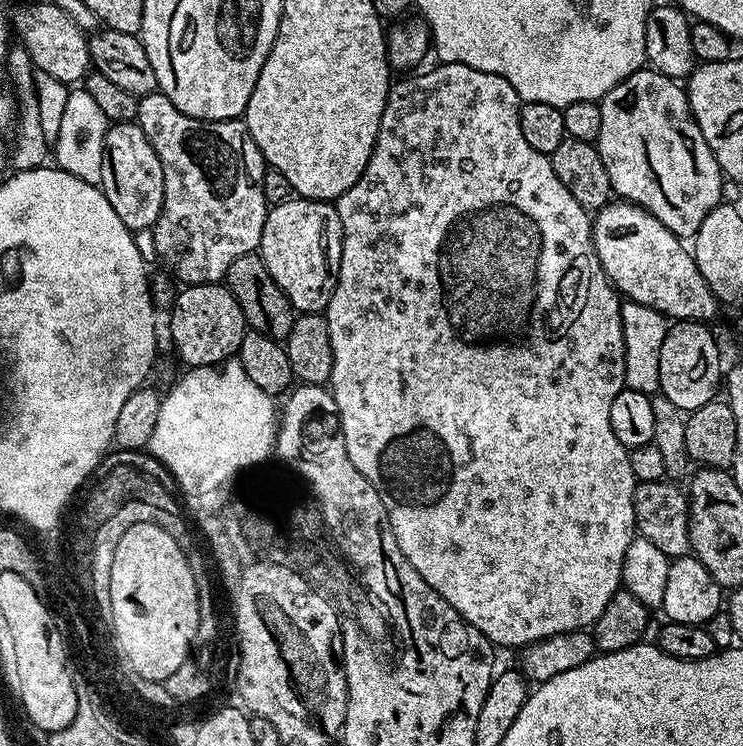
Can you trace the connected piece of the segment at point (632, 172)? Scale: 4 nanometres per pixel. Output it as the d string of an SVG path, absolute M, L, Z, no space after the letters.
M645 66L630 74L630 78L618 82L618 86L605 94L599 105L602 130L595 146L602 154L602 162L606 162L606 174L610 174L613 193L621 201L636 204L658 218L658 222L662 222L662 226L675 236L695 236L698 226L702 226L702 218L721 203L726 177L720 171L718 158L714 158L706 138L702 138L702 130L698 130L698 122L688 105L687 91L677 81Z

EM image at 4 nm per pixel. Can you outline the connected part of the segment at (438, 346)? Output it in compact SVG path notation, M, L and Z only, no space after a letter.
M437 63L436 68L424 72L421 76L409 75L393 83L388 90L386 106L382 110L382 122L378 126L378 138L370 158L366 162L366 170L360 175L360 180L350 186L341 196L336 197L334 203L338 210L338 218L342 222L344 231L344 245L340 269L336 279L336 289L330 298L326 309L326 319L330 330L330 350L334 350L334 370L330 381L330 391L334 402L338 406L340 425L344 435L346 454L350 454L350 462L358 466L358 470L378 490L382 498L382 506L386 506L388 521L392 527L394 538L406 554L410 566L422 574L425 582L432 587L445 602L456 611L470 626L474 626L494 646L500 644L504 648L523 649L529 644L536 644L540 640L548 640L563 632L579 632L588 630L595 625L596 619L606 610L610 598L615 592L621 591L624 574L624 559L630 542L637 535L636 511L634 510L634 494L638 483L634 470L630 470L629 449L614 438L614 430L610 430L610 406L614 406L614 398L624 387L624 335L622 334L622 318L620 317L621 297L618 295L608 276L596 257L594 242L592 241L592 221L589 213L585 212L578 202L574 202L574 194L558 182L558 174L554 174L552 161L534 150L522 138L520 125L520 95L498 74L490 74L482 70L474 70L474 66L465 64Z

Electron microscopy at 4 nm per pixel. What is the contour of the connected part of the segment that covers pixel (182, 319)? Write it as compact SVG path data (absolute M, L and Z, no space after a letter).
M223 283L181 287L170 305L170 311L172 317L168 320L168 328L172 331L172 344L184 366L201 368L223 364L239 353L246 331L244 315L238 302L234 302L234 294L230 294Z

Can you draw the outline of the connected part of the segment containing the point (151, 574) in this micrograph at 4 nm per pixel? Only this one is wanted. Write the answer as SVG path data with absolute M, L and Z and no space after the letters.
M149 522L132 526L122 537L118 550L114 550L114 566L110 566L108 597L114 644L119 655L128 660L144 680L171 681L178 669L190 658L191 652L188 651L191 650L192 644L197 643L196 631L200 621L196 575L190 570L188 555L182 550L179 542L162 526Z

